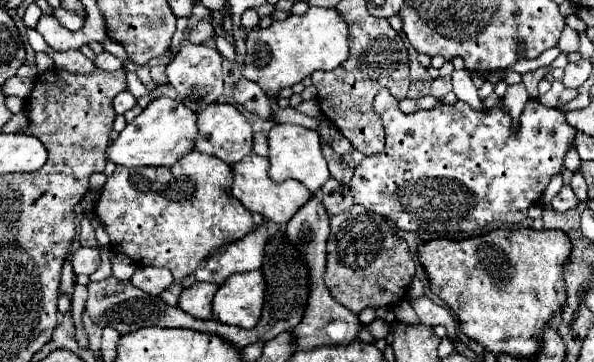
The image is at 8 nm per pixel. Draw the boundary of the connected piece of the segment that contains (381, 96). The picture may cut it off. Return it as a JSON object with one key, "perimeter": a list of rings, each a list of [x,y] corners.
{"perimeter":[[[381,89],[373,101],[373,109],[385,127],[385,149],[383,153],[365,157],[361,165],[355,167],[349,191],[357,205],[387,217],[403,231],[415,233],[469,233],[483,229],[493,221],[525,221],[527,209],[531,203],[541,199],[551,177],[555,173],[563,173],[563,157],[577,133],[565,121],[563,111],[549,109],[537,99],[531,99],[523,109],[519,117],[519,131],[513,131],[513,121],[501,105],[493,107],[489,113],[479,113],[467,103],[457,101],[457,105],[439,105],[429,111],[405,115],[389,89]]]}

